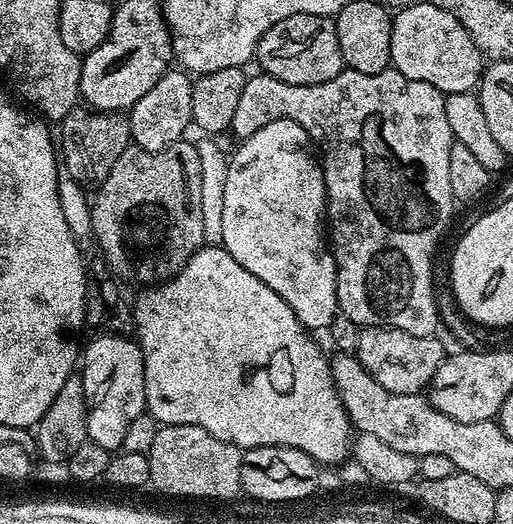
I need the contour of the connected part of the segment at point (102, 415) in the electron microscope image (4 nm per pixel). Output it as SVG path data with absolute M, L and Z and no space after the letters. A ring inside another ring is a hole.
M96 334L91 344L81 351L81 374L85 385L85 401L87 402L87 437L90 442L101 445L101 449L115 453L120 450L125 441L125 433L130 423L137 416L144 414L145 373L143 372L143 354L134 338L126 339L126 334L101 335Z

